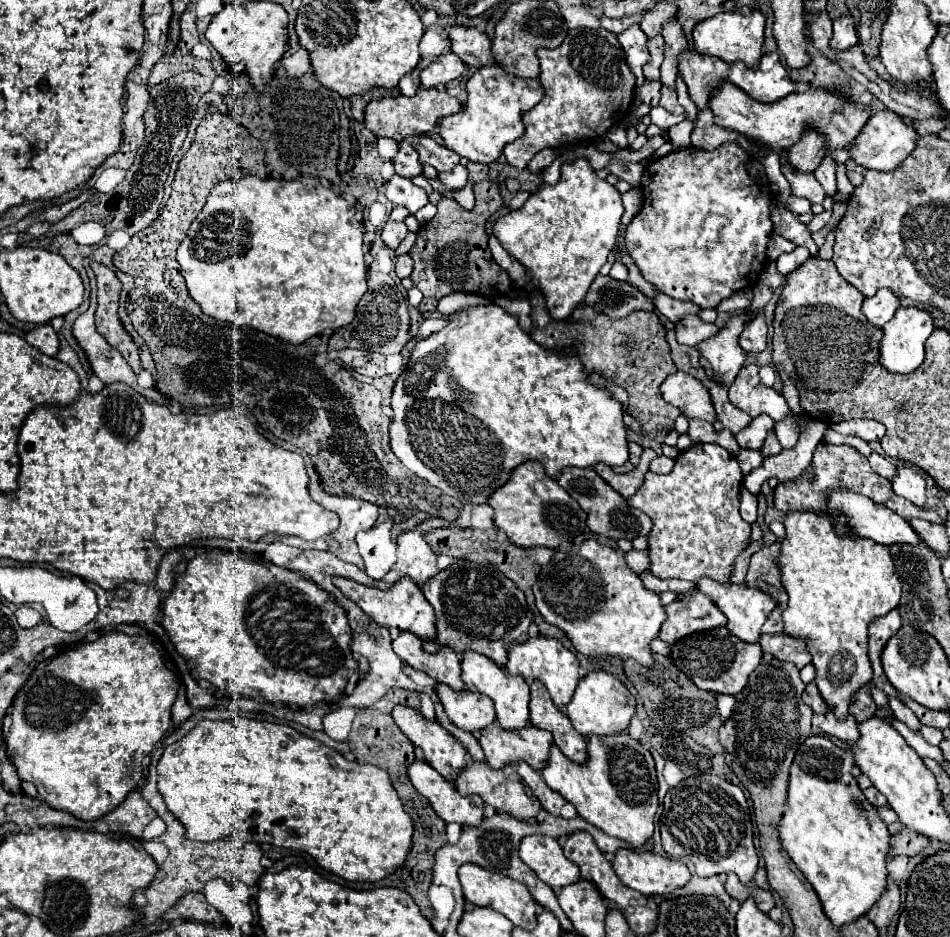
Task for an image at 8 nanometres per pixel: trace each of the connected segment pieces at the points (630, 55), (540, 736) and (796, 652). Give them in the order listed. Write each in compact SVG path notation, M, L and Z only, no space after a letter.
M634 24L630 28L626 28L624 32L620 32L618 42L624 48L626 54L626 62L630 66L630 70L636 74L636 86L642 86L642 82L646 80L642 74L642 66L648 62L648 48L646 48L646 34L640 32L640 26Z
M492 724L492 728L480 732L478 740L488 766L494 770L516 762L526 762L536 772L542 772L548 764L552 746L552 736L532 726L524 728L524 732L504 732L498 724Z
M782 632L782 634L762 634L758 644L762 646L764 652L770 652L778 660L792 662L800 670L806 664L812 662L812 654L808 652L806 640L796 638L796 636L788 636L786 632Z

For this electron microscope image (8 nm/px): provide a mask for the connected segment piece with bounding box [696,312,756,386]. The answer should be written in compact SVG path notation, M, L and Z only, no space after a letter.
M754 312L732 314L716 336L712 336L696 346L696 350L712 364L714 380L720 380L722 384L730 386L732 380L736 378L736 374L740 372L740 368L744 366L746 352L740 348L738 336L740 336L744 324L748 320L752 320L754 316L756 316Z

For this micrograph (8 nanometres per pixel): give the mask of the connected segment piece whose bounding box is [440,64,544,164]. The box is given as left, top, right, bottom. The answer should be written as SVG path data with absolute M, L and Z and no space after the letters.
M498 64L478 68L468 80L466 90L466 108L440 122L440 136L444 144L456 154L468 158L470 162L482 164L494 162L502 154L506 144L524 134L522 114L532 110L544 98L544 88L538 80L518 80L516 76L504 74Z

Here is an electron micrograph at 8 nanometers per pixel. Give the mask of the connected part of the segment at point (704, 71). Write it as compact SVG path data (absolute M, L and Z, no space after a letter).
M686 50L678 56L678 68L692 100L702 110L708 108L708 100L714 88L718 88L728 78L730 66L722 60L716 60L714 56L704 56L696 50Z

